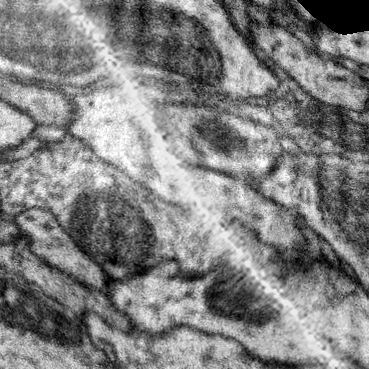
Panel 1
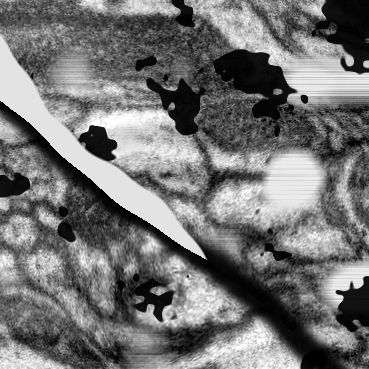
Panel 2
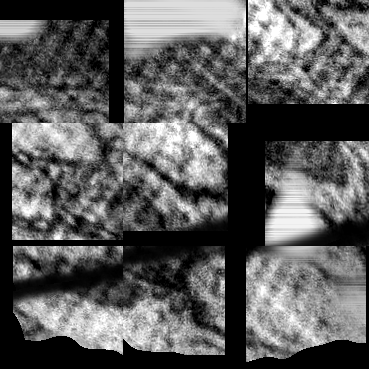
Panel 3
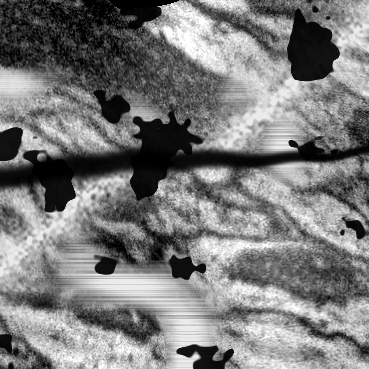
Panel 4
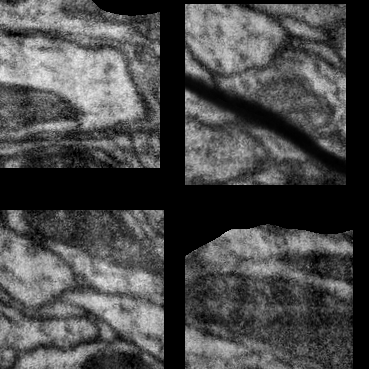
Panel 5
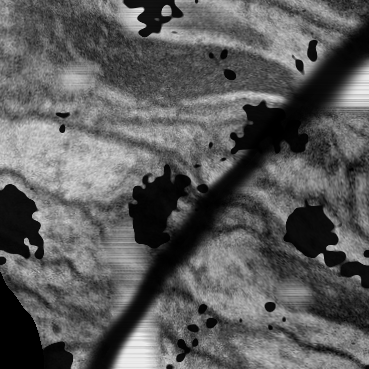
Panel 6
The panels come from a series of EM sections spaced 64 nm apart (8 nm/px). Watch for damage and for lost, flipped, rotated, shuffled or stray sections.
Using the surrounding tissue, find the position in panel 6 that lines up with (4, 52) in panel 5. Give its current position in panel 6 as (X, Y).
(224, 15)

